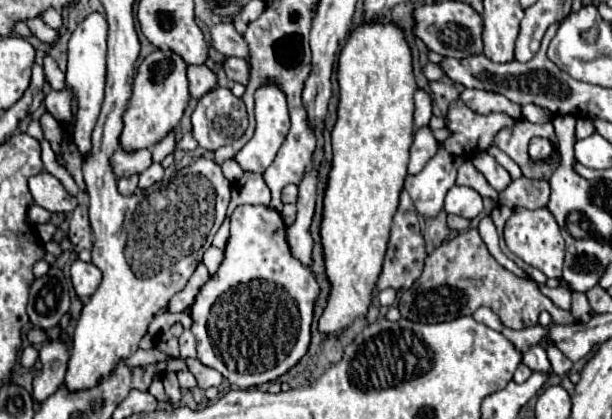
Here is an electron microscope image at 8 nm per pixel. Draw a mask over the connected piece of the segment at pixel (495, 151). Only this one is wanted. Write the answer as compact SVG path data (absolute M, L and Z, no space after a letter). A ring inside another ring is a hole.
M494 146L494 148L488 148L488 152L490 152L490 154L508 170L508 174L510 174L512 178L520 178L520 176L522 176L522 170L518 168L518 164L516 164L508 154L504 154L500 148Z

